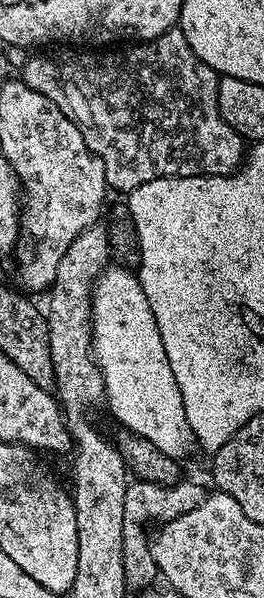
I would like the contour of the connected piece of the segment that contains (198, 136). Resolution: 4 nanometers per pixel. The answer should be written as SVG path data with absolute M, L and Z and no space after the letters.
M178 27L164 31L164 35L156 39L139 41L130 47L130 50L126 50L126 47L119 48L122 50L118 54L106 53L110 51L79 51L74 47L62 47L57 51L38 51L30 55L35 57L30 57L23 63L20 80L28 87L32 87L32 91L40 91L44 99L52 99L52 103L56 103L56 107L60 107L60 111L64 111L64 115L68 115L68 119L76 123L80 135L84 135L84 143L96 154L100 163L104 163L106 184L111 190L129 191L161 177L227 177L235 172L244 160L244 139L236 130L228 127L228 123L224 123L218 110L219 73L208 67L208 63L201 61L196 51L192 51L192 47L188 47L188 39L184 39L182 30Z

